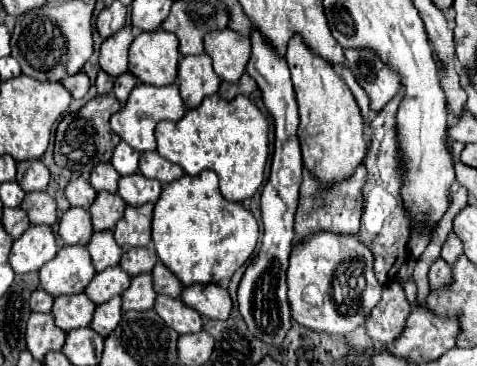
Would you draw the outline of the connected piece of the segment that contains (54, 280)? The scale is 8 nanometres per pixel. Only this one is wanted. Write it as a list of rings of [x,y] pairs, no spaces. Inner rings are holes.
[[[63,246],[57,256],[39,270],[39,286],[53,298],[71,296],[81,294],[93,276],[95,268],[87,248]]]

